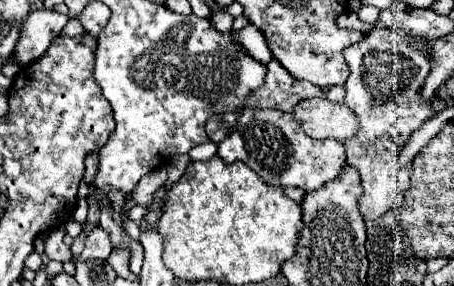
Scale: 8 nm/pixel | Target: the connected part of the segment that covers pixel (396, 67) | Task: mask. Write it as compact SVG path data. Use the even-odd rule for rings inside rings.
M373 28L359 44L345 48L343 54L351 68L351 74L345 82L345 104L357 116L359 130L353 134L353 138L339 142L345 146L347 164L361 172L363 196L359 200L359 208L369 222L385 214L391 206L397 170L401 168L399 154L409 136L435 116L431 102L419 94L431 64L421 50L415 50L407 42L405 34L393 32L389 28Z

